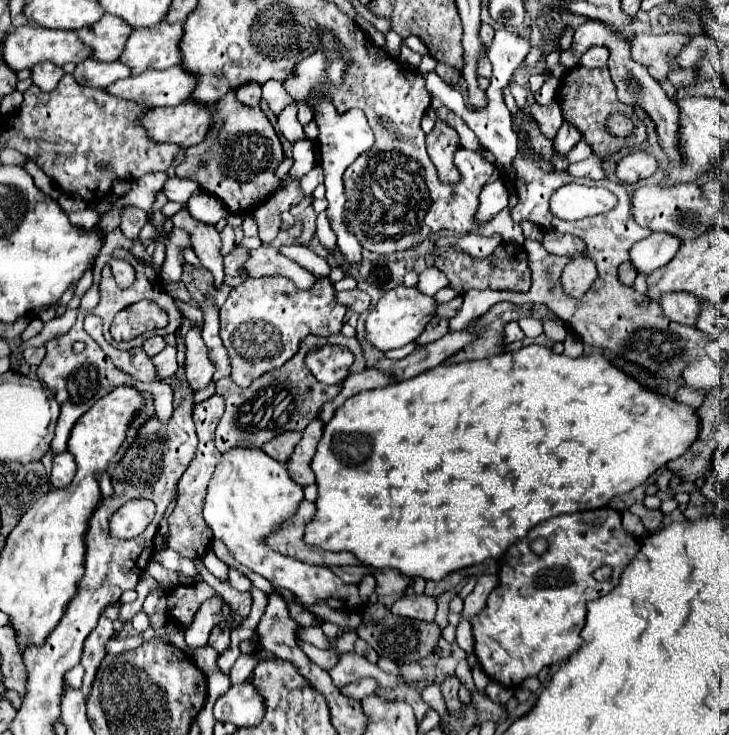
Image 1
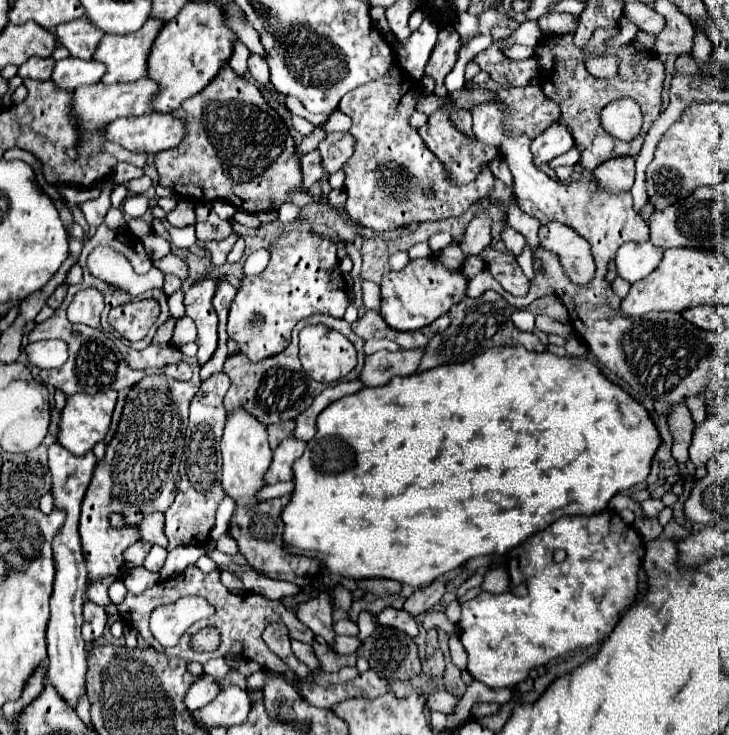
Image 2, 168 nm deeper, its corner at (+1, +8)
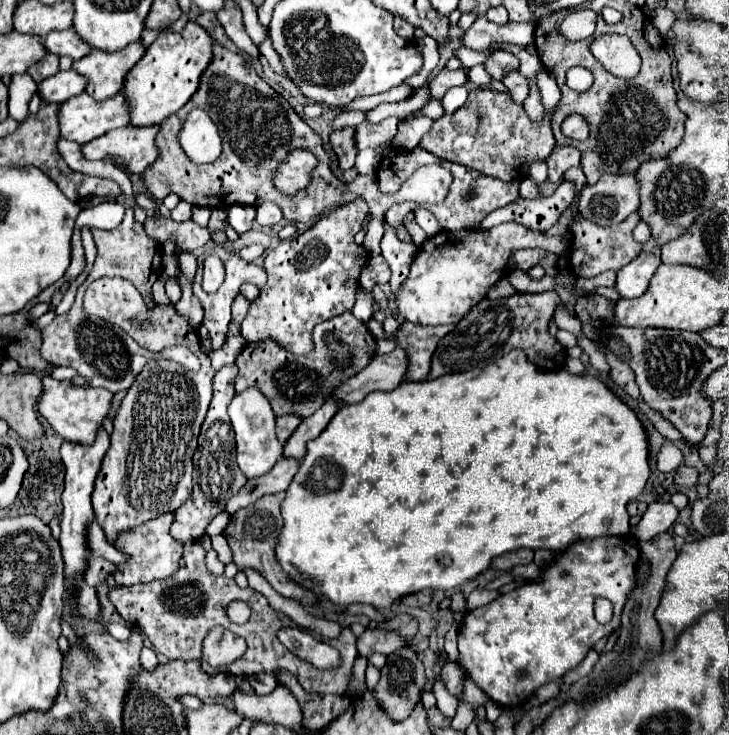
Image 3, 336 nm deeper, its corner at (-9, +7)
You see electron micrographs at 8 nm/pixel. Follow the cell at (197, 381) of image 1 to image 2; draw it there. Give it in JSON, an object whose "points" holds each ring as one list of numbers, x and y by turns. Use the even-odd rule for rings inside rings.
{"points":[[206,278,206,280,198,282,196,286,192,286,184,296,186,316,190,316,198,328,198,336,196,336,198,354,196,354,196,358,198,358,200,366,206,364,218,348,218,334,216,334,218,318,216,318,216,312,212,308,214,290,216,290,216,280]]}

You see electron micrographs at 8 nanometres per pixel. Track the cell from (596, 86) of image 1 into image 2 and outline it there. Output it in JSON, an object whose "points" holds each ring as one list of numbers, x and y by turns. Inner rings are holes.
{"points":[[596,30,594,36,590,38,590,42,584,48,576,48,572,42,572,34,566,36,548,36,540,42,538,46,538,62,540,62,540,86,544,90,544,94,548,98,552,98,558,106,560,106,560,120,562,124,566,124,572,130,572,136,576,138,576,146,580,148,580,166,586,170,594,170,596,166,600,166,602,162,606,162,608,158,614,156,636,156,642,148,644,136,650,128,650,124,658,118,660,114,660,92,662,92,662,80,664,80,664,66,658,60,658,56,654,54,644,54,642,60,636,62,628,62,632,50,630,46,622,46,614,52,614,56,618,58,618,74,612,78,596,78,586,70,586,58,588,56,606,56,602,54,604,50,604,42,608,38,612,38,616,34,616,30],[614,98,634,98,640,106,642,106,642,114,644,114,644,126,640,130,640,134,632,140,632,142,618,142,616,138,612,138,610,134,604,132,604,128,600,126,600,110]]}

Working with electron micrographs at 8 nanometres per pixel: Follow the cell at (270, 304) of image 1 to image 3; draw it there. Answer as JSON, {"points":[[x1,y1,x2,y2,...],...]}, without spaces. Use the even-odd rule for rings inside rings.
{"points":[[360,197,330,209,300,237,280,241,280,245,266,255,264,269,268,283,250,305,250,313,242,323,242,337,246,341,274,339,294,355,308,355,314,349,312,329,342,311,350,311,356,301,360,287,358,277,368,257,360,251,360,245,354,243,354,235,362,229,366,217,368,205]]}

